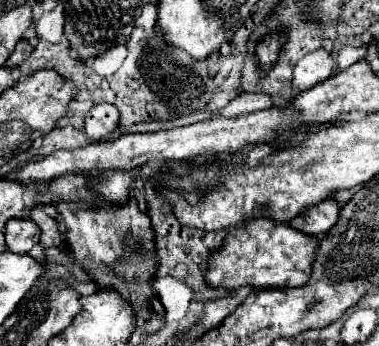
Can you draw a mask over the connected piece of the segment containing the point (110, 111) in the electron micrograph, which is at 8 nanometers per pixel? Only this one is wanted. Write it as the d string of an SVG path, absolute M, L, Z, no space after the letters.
M108 103L94 105L84 121L84 133L92 143L104 139L116 127L118 127L118 109Z

